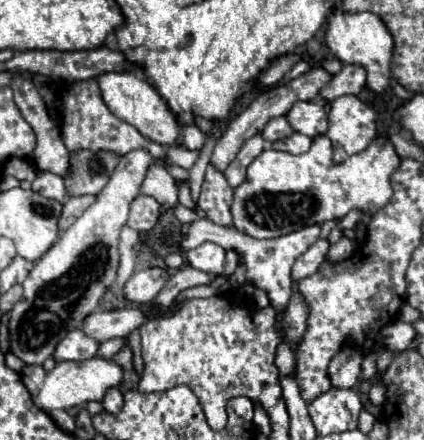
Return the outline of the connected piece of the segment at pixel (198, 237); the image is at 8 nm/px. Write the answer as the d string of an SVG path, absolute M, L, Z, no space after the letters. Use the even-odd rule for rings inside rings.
M201 218L201 220L193 222L191 228L189 228L189 234L179 240L179 248L183 252L187 252L191 248L201 246L203 242L215 242L225 250L235 250L237 256L239 256L239 266L237 266L237 274L231 276L231 284L235 288L239 288L245 282L251 282L253 286L261 288L269 296L271 306L277 310L275 328L281 332L283 330L281 328L283 312L285 312L289 298L293 294L291 266L299 258L299 254L303 254L317 238L319 238L319 226L307 226L303 230L297 230L297 232L291 232L291 234L285 234L285 236L279 236L279 238L271 238L271 240L257 240L257 238L251 238L251 236L235 230L233 226L219 226L219 224L213 224L209 218Z

